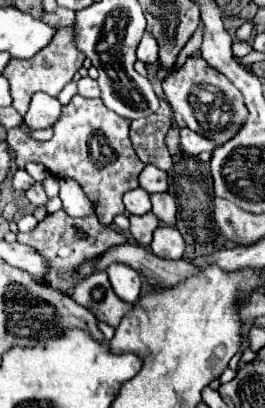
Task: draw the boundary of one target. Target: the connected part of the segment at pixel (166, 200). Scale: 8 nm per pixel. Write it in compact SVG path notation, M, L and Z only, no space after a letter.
M154 193L152 195L152 213L166 225L176 223L176 201L170 193Z

